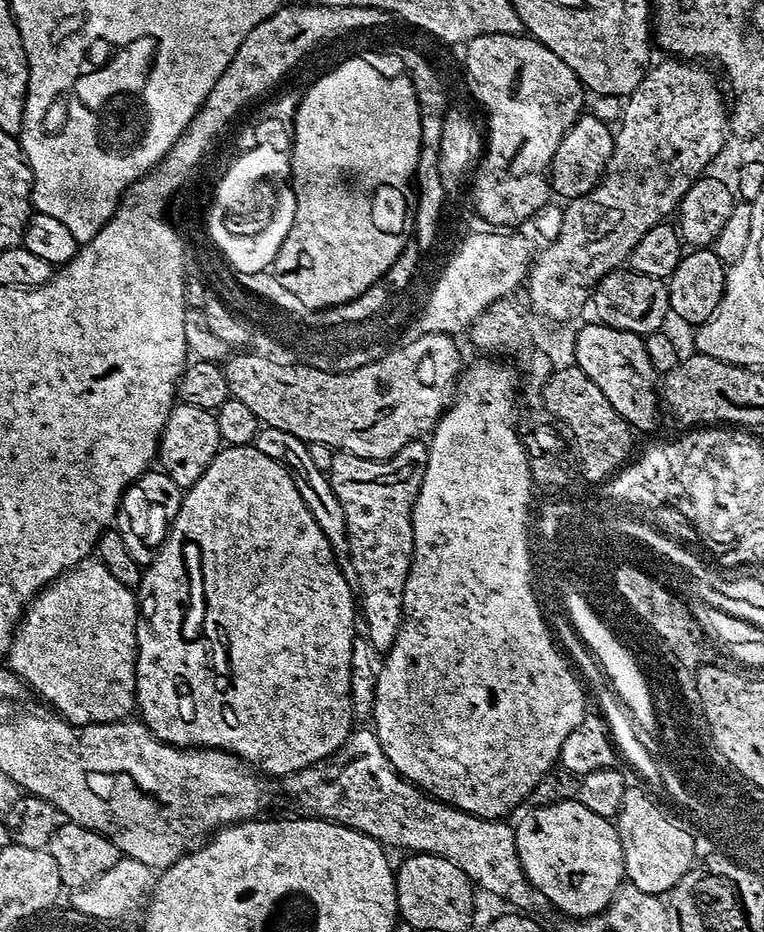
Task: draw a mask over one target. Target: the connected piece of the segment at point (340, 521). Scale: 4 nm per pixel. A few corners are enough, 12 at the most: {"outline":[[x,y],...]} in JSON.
{"outline":[[257,427],[254,447],[287,467],[343,577],[355,583],[345,510],[308,445]]}

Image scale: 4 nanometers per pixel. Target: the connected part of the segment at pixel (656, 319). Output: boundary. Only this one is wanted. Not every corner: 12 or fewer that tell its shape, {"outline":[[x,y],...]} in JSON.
{"outline":[[619,267],[590,308],[614,330],[658,332],[670,316],[663,280]]}

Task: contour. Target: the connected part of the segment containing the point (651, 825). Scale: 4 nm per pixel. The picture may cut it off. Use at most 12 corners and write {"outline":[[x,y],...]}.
{"outline":[[642,789],[614,817],[627,883],[663,897],[691,870],[692,836]]}

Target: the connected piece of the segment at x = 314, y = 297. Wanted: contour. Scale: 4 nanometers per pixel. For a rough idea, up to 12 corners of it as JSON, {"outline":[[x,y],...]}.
{"outline":[[409,80],[307,85],[271,271],[309,309],[379,284],[410,232]]}

